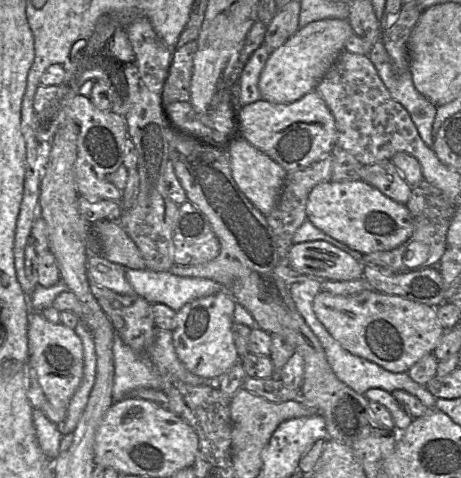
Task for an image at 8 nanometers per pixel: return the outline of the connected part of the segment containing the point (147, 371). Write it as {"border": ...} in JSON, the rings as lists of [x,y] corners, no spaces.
{"border":[[[156,327],[155,341],[147,353],[134,351],[126,345],[122,339],[115,334],[113,339],[113,401],[124,399],[139,388],[151,388],[162,390],[161,376],[176,376],[185,383],[194,386],[210,386],[217,388],[220,383],[219,378],[204,378],[189,371],[177,357],[173,344],[173,333],[170,330],[161,330]]]}

